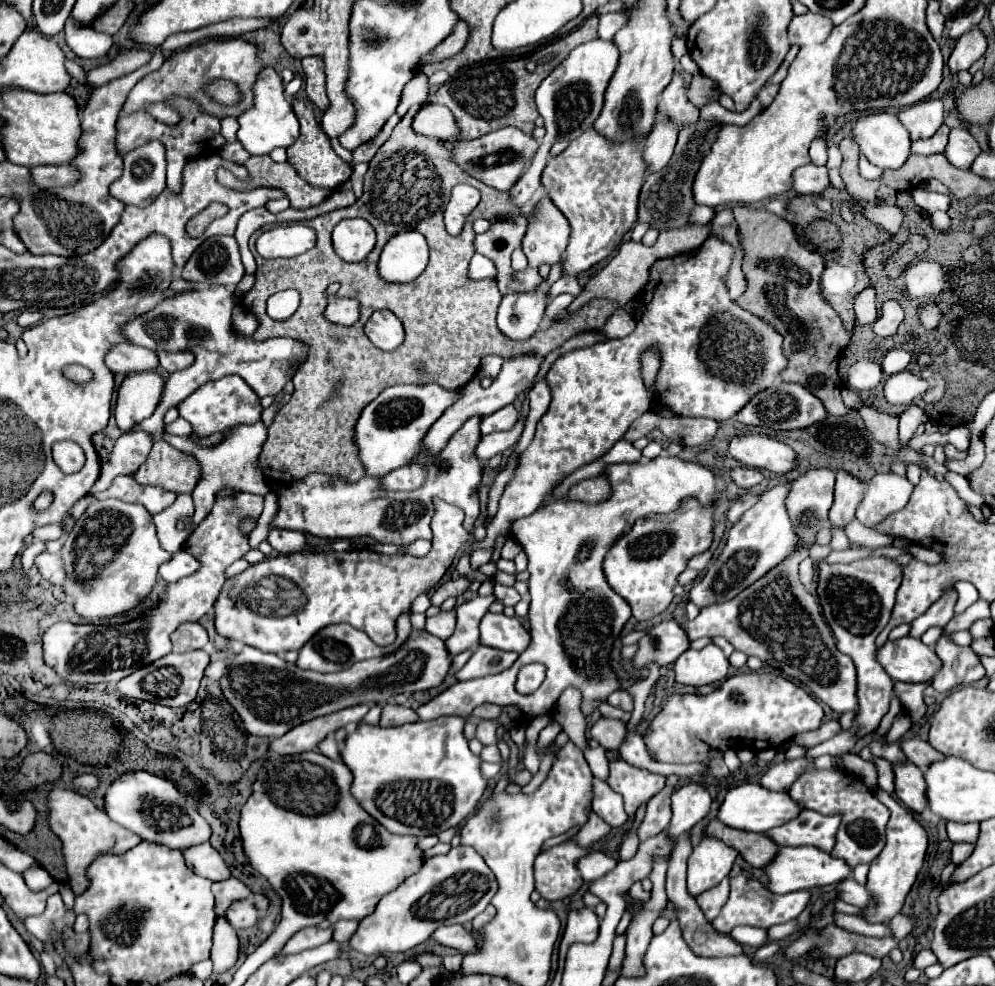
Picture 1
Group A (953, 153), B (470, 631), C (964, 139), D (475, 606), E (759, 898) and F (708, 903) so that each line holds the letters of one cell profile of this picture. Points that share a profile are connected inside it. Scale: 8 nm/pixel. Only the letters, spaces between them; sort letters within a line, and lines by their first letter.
A C
B D
E
F

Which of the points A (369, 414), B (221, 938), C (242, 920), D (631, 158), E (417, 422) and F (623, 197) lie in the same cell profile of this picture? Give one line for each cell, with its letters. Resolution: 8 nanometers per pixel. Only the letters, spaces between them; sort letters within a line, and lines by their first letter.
A E
B
C
D F

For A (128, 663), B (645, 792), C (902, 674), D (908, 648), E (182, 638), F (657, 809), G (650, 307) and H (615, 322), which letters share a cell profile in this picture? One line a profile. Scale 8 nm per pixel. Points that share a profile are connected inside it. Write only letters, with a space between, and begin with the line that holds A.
A
B
C D
E
F
G
H

